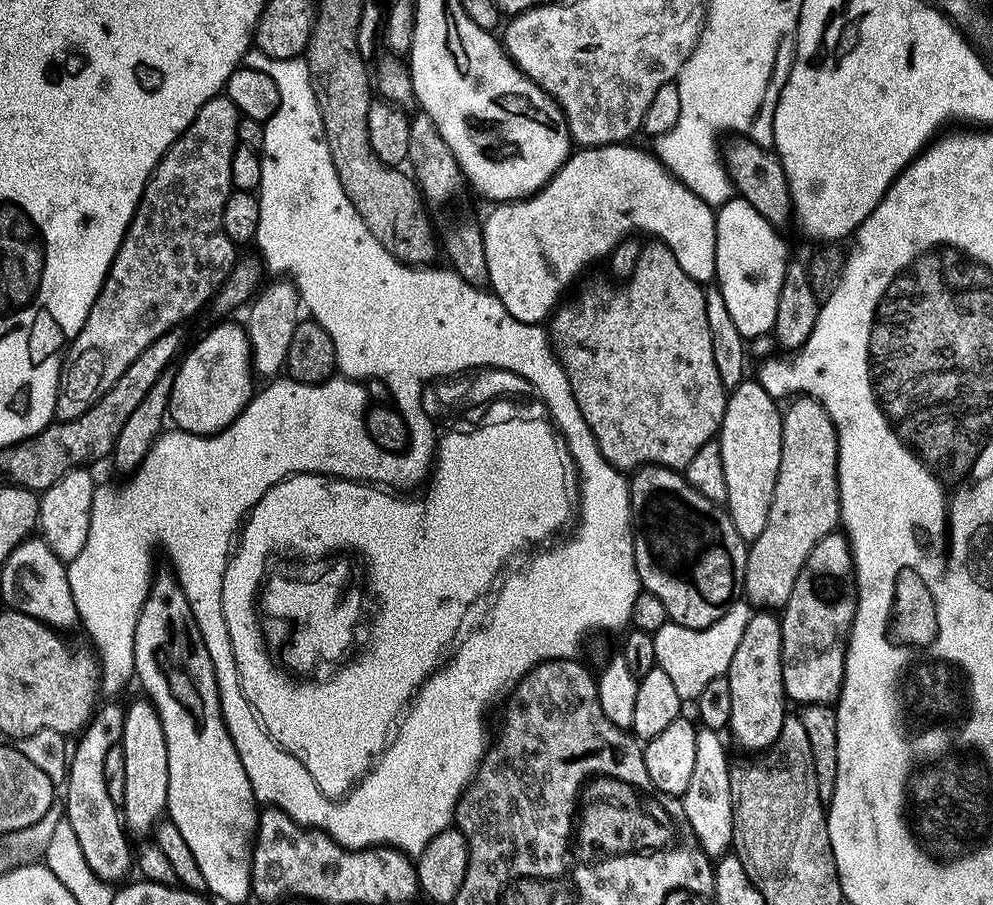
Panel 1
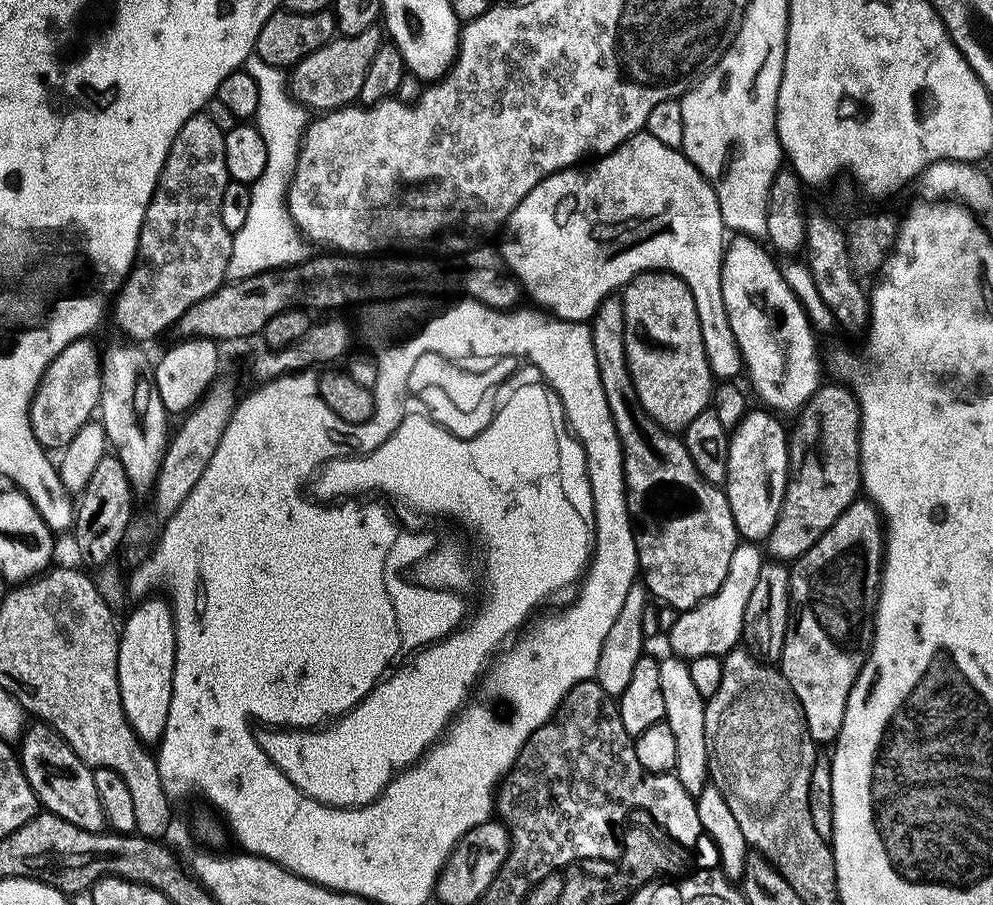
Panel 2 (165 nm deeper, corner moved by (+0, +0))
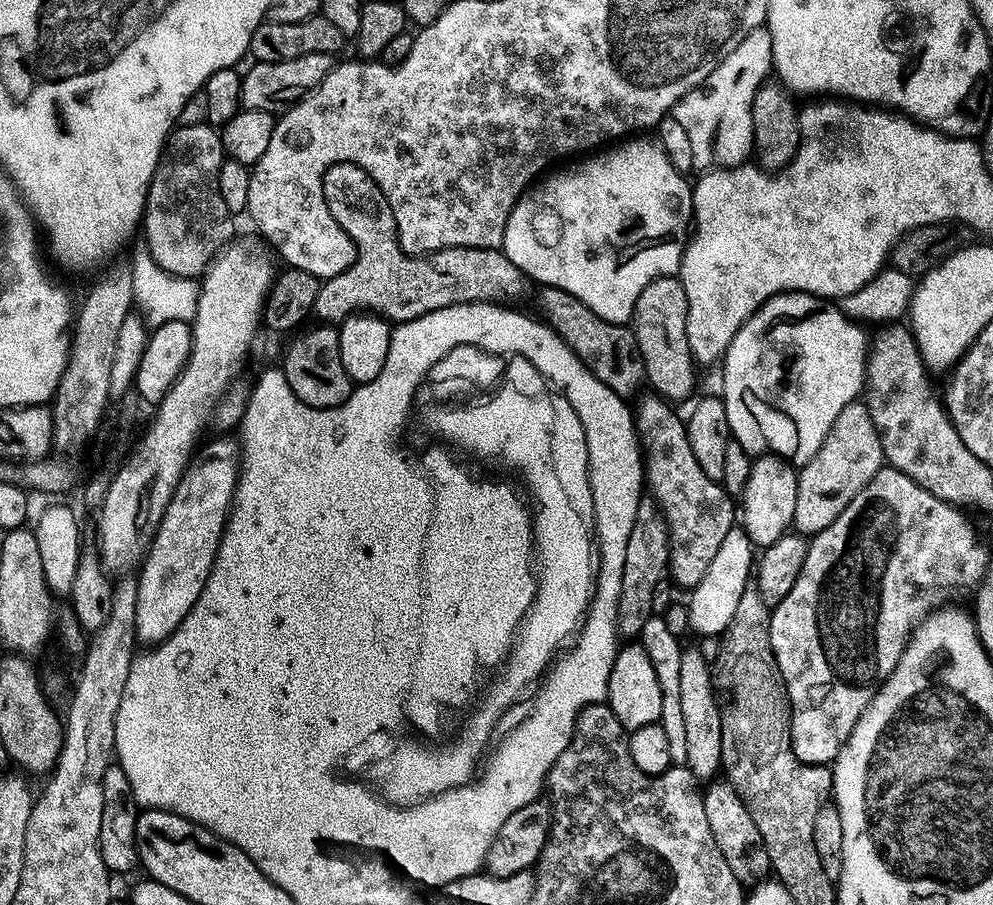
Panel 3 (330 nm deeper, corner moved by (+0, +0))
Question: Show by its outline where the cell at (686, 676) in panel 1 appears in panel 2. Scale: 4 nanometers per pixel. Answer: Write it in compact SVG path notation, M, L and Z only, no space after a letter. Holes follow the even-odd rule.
M737 543L734 555L730 558L730 570L726 574L726 582L718 586L718 590L710 598L706 598L698 606L683 609L679 613L674 628L667 632L666 640L675 655L689 661L703 656L723 657L724 653L737 647L744 635L744 615L746 602L750 602L750 593L758 582L758 570L762 570L765 557L755 543Z

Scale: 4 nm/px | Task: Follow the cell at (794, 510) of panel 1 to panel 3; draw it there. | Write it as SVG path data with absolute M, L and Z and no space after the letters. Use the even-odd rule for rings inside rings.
M863 402L847 404L834 418L834 426L826 434L826 438L813 456L799 469L798 498L794 498L794 518L792 528L801 536L813 537L817 532L826 530L846 506L860 491L885 467L886 461L882 442L874 422L870 419L870 410L866 410Z

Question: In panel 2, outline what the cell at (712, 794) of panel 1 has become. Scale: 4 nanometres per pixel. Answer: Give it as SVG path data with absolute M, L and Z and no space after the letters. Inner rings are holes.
M668 654L660 660L658 679L662 685L662 702L664 703L664 720L674 733L674 743L678 746L678 758L674 774L682 786L693 798L709 783L708 751L706 750L706 722L704 721L704 705L706 699L698 694L690 678L688 661L675 655Z

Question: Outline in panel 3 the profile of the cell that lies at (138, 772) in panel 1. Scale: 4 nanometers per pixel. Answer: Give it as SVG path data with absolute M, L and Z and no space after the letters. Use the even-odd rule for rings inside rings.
M232 438L216 439L220 440L210 441L201 452L199 449L194 459L185 468L174 490L172 500L162 514L160 525L156 527L152 543L149 544L147 553L139 565L136 581L136 639L141 645L163 644L168 639L168 635L184 621L186 614L190 614L194 602L198 602L206 586L206 578L216 560L220 536L224 532L224 525L228 523L228 509L232 506L232 496L236 492L238 475L237 441Z

